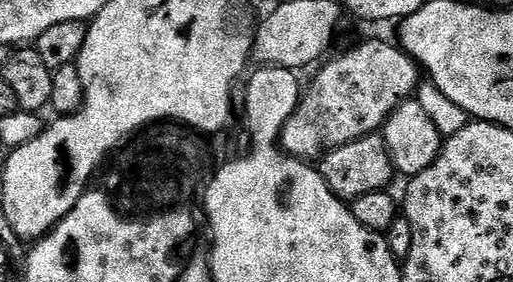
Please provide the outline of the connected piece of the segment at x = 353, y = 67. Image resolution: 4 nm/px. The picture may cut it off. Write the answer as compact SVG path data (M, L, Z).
M362 41L343 57L329 61L321 66L323 69L303 92L298 109L282 128L280 147L291 157L318 159L344 143L378 133L399 101L413 98L420 84L418 62L394 43Z

